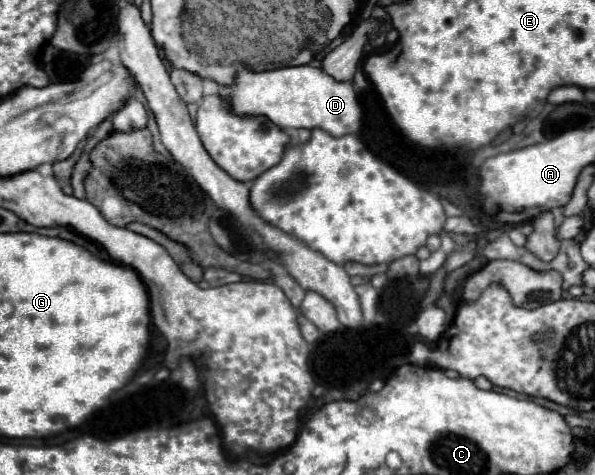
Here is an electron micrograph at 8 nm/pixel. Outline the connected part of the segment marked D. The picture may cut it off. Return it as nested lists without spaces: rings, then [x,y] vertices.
[[[282,67],[274,71],[242,71],[236,75],[236,83],[222,87],[220,95],[230,101],[230,107],[238,115],[264,115],[282,129],[324,129],[334,137],[358,133],[362,123],[362,107],[352,81],[336,81],[320,67]]]

